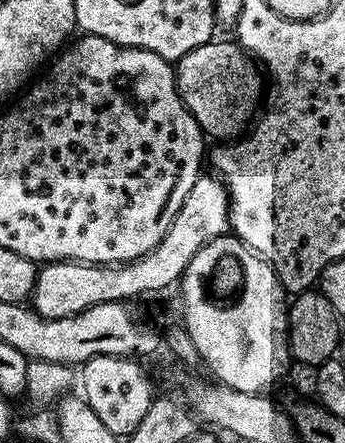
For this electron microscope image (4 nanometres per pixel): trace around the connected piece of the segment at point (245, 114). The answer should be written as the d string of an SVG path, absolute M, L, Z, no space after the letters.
M231 39L219 40L206 41L180 59L175 65L175 82L180 99L208 138L235 139L256 116L255 104L258 101L260 104L264 96L265 77L255 58L250 57L238 43Z

